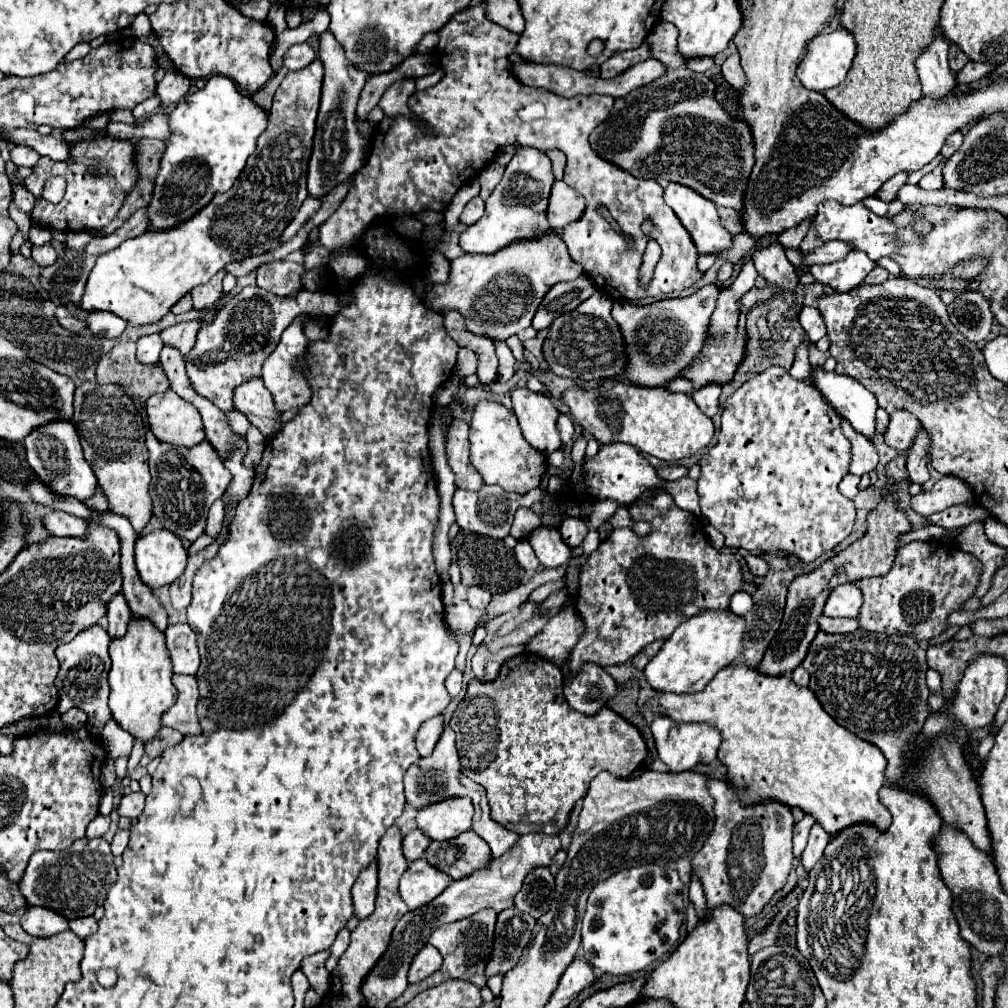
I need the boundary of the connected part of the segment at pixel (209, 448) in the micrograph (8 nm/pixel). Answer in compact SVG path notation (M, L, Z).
M138 400L134 404L146 428L146 448L150 454L148 466L152 474L150 496L154 504L154 516L158 516L162 526L174 532L176 536L180 536L182 540L194 542L204 532L204 522L206 522L210 504L226 492L228 484L232 482L232 474L224 468L222 460L218 458L214 446L208 440L184 450L180 450L180 446L160 442L150 430L146 406Z

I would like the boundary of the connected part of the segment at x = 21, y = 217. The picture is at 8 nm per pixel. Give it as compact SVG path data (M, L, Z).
M12 204L12 210L10 210L10 214L12 214L12 220L16 222L16 226L18 226L18 230L20 230L22 238L28 242L30 228L32 228L32 220L30 220L30 216L28 216L28 214L24 214L22 210L18 210L14 204Z

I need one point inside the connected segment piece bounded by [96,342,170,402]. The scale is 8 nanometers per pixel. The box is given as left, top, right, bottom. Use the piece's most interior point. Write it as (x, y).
(119, 366)

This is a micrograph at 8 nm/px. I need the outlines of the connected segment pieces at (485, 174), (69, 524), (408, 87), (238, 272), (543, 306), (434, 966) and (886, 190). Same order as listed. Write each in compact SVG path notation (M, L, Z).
M492 162L492 166L486 166L482 172L480 172L480 196L486 200L492 190L498 186L498 182L502 180L502 174L504 174L504 166L500 166L498 162Z
M50 512L44 516L44 526L50 530L52 536L72 536L72 538L82 538L88 530L88 524L82 518L64 514L64 512Z
M402 78L384 92L378 106L384 110L386 116L392 116L392 118L396 114L408 114L406 102L414 90L416 90L416 78Z
M262 254L262 256L248 256L248 258L240 260L240 262L230 262L230 266L226 266L226 270L232 272L234 276L246 276L248 272L256 270L258 266L262 266L266 262L268 262L266 254Z
M586 274L578 276L576 280L558 282L542 298L536 316L532 318L532 328L534 330L548 328L560 314L574 310L584 300L588 300L594 292L596 292L596 284Z
M426 944L414 958L412 966L410 966L410 972L408 972L408 978L410 982L418 982L422 978L428 978L430 974L434 974L438 968L442 966L442 954L432 948L430 944Z
M900 172L896 176L892 176L888 182L884 182L882 190L878 190L878 198L884 200L884 202L892 202L896 198L896 192L900 190L900 186L904 186L908 180L908 172Z

